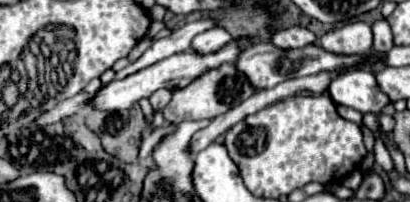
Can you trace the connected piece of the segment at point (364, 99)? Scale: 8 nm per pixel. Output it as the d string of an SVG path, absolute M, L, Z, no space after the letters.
M349 71L331 81L331 97L345 107L353 107L361 113L379 115L391 99L379 89L373 73L367 71Z

